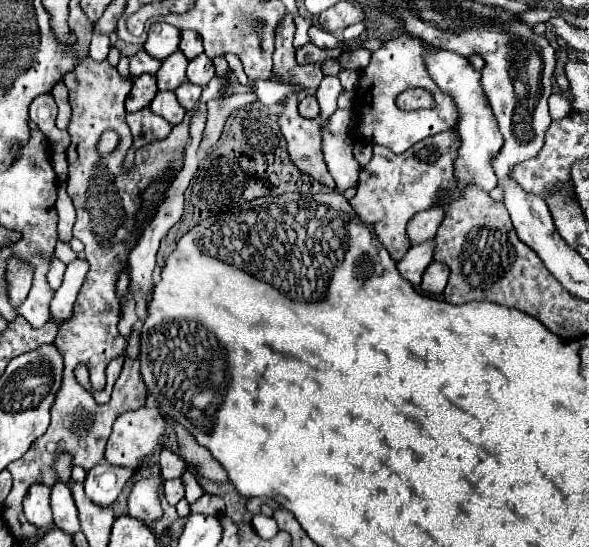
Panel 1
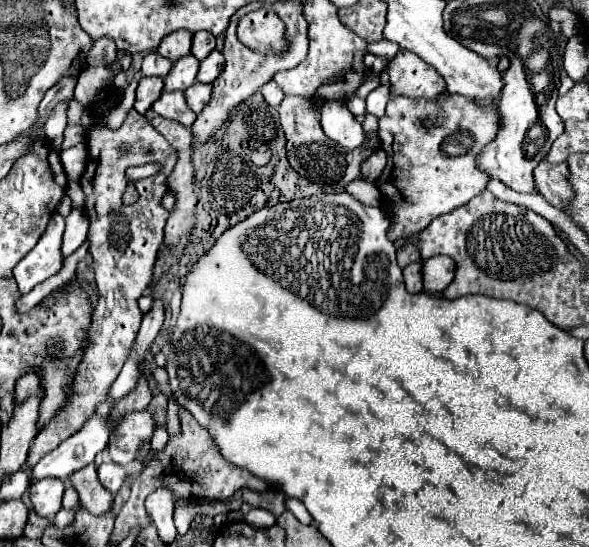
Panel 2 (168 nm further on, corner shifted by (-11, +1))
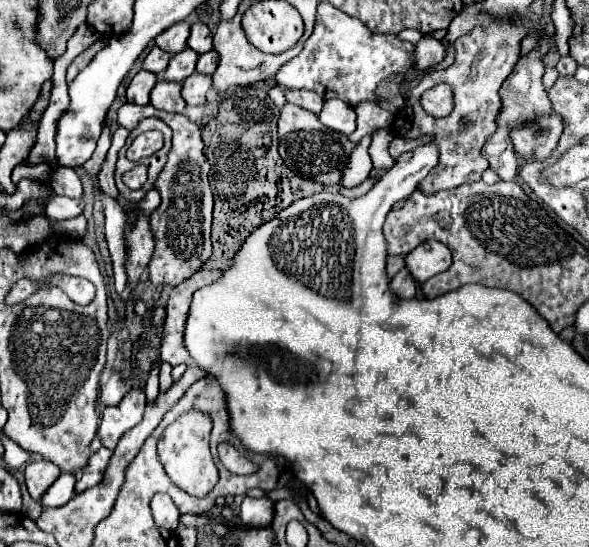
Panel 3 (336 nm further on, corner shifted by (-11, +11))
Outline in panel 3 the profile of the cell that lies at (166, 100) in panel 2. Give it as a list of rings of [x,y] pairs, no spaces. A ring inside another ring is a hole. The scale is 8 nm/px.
[[[157,82],[151,92],[151,104],[159,110],[167,112],[183,112],[185,100],[181,98],[181,84],[179,82]]]

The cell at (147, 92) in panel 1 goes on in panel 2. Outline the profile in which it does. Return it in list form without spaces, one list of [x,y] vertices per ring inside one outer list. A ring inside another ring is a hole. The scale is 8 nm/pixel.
[[[141,78],[133,108],[139,114],[145,114],[153,106],[153,102],[159,100],[161,92],[163,92],[163,80],[161,78]]]

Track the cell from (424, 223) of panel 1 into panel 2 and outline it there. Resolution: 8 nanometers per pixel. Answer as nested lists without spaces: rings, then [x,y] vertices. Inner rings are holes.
[[[413,240],[413,242],[407,242],[403,248],[399,248],[399,250],[397,250],[397,262],[399,262],[399,266],[405,268],[407,264],[417,262],[417,260],[421,258],[417,250],[419,250],[419,246],[415,244],[415,240]]]

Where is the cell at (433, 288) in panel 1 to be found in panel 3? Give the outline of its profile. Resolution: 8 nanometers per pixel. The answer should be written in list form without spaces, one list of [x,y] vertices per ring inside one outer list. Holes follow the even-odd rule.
[[[427,240],[405,256],[405,268],[419,284],[439,272],[445,272],[449,266],[451,266],[451,252],[445,244],[437,240]]]

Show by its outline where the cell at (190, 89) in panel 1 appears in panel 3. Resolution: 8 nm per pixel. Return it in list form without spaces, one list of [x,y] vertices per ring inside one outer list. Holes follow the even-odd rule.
[[[199,72],[191,74],[185,82],[183,82],[183,98],[187,102],[187,106],[199,106],[207,102],[207,90],[211,88],[211,76],[203,76]]]

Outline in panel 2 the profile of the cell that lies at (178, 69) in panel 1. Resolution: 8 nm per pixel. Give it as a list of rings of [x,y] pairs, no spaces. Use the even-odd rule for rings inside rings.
[[[187,54],[183,58],[179,58],[171,72],[165,76],[165,92],[173,92],[173,90],[187,90],[197,76],[199,70],[199,60],[193,58],[193,54]]]

